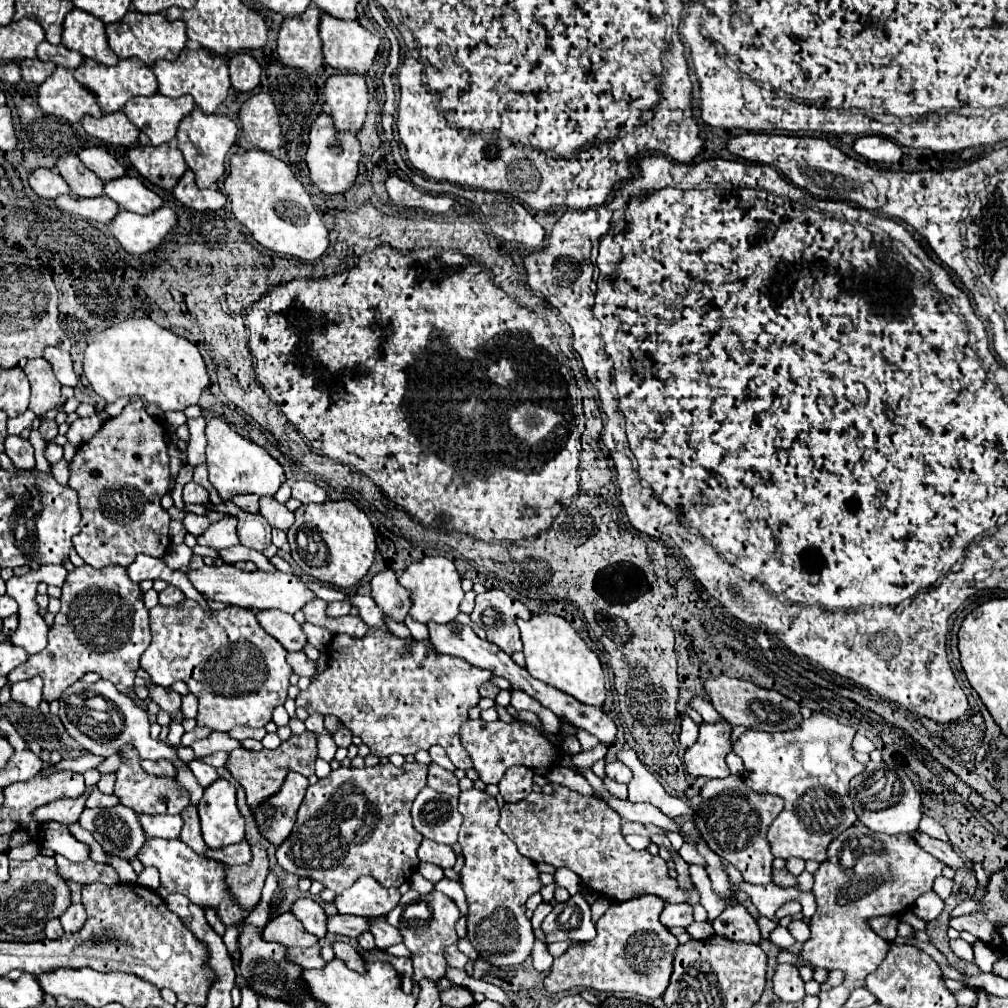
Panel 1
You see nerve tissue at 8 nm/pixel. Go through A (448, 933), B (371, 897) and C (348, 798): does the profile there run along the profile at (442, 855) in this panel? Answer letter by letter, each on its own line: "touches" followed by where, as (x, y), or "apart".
A: apart
B: apart
C: touches (417, 849)

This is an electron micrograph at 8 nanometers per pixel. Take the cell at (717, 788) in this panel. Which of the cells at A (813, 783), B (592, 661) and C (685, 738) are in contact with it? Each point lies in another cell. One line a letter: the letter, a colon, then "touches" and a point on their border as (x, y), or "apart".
A: touches (774, 818)
B: apart
C: apart

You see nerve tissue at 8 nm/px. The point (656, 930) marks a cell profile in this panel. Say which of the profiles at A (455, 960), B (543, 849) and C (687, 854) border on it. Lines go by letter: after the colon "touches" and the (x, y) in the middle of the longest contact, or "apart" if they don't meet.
A: apart
B: touches (656, 895)
C: apart

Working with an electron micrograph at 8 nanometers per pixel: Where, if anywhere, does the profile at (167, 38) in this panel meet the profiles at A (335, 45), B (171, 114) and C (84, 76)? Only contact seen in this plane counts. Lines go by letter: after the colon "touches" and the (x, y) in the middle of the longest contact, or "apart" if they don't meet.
A: apart
B: apart
C: touches (138, 58)

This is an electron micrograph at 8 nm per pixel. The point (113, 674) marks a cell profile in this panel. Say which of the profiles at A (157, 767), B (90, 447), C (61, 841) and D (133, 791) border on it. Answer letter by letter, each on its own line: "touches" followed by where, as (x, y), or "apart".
A: apart
B: touches (105, 565)
C: apart
D: apart

